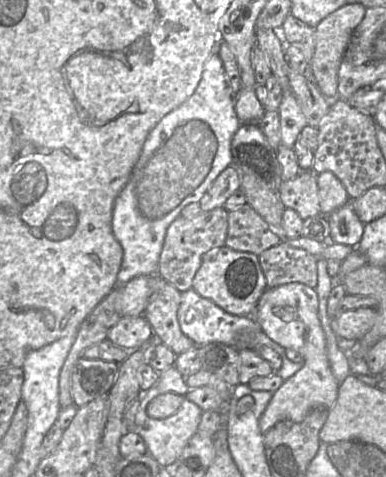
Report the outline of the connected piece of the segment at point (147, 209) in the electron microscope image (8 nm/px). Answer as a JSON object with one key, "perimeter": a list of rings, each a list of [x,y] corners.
{"perimeter":[[[213,52],[204,63],[201,79],[193,94],[165,114],[150,130],[130,178],[115,200],[112,230],[123,249],[122,264],[117,275],[118,285],[140,275],[157,275],[168,226],[186,205],[199,200],[216,177],[231,165],[231,140],[240,124],[226,84],[222,61],[218,53]]]}

